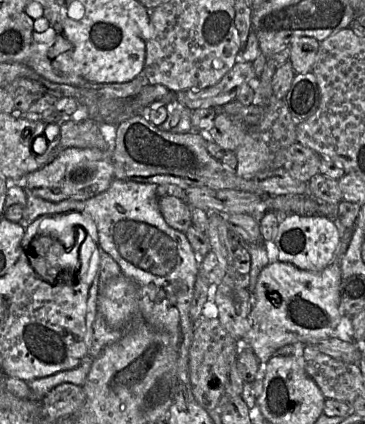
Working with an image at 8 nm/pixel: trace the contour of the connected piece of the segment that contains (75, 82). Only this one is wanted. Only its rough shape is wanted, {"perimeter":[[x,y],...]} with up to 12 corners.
{"perimeter":[[34,30],[25,64],[51,82],[91,88],[75,73],[71,43]]}

